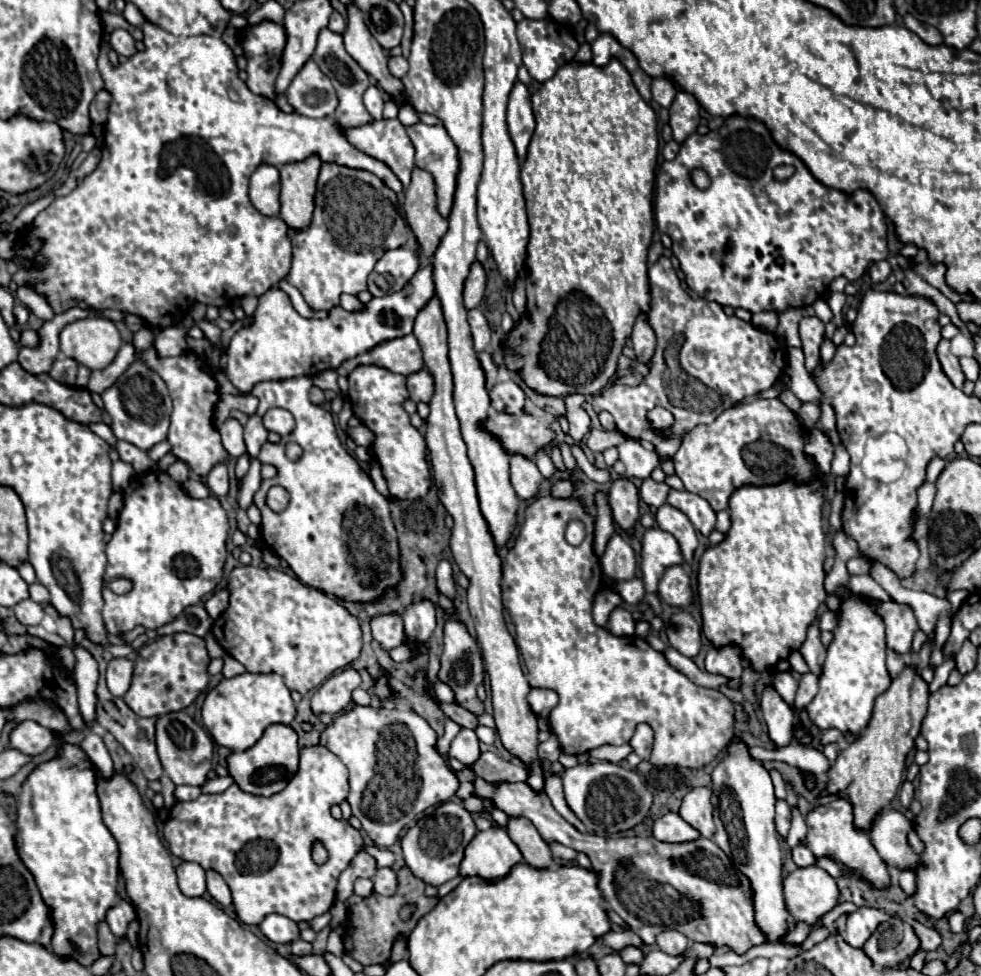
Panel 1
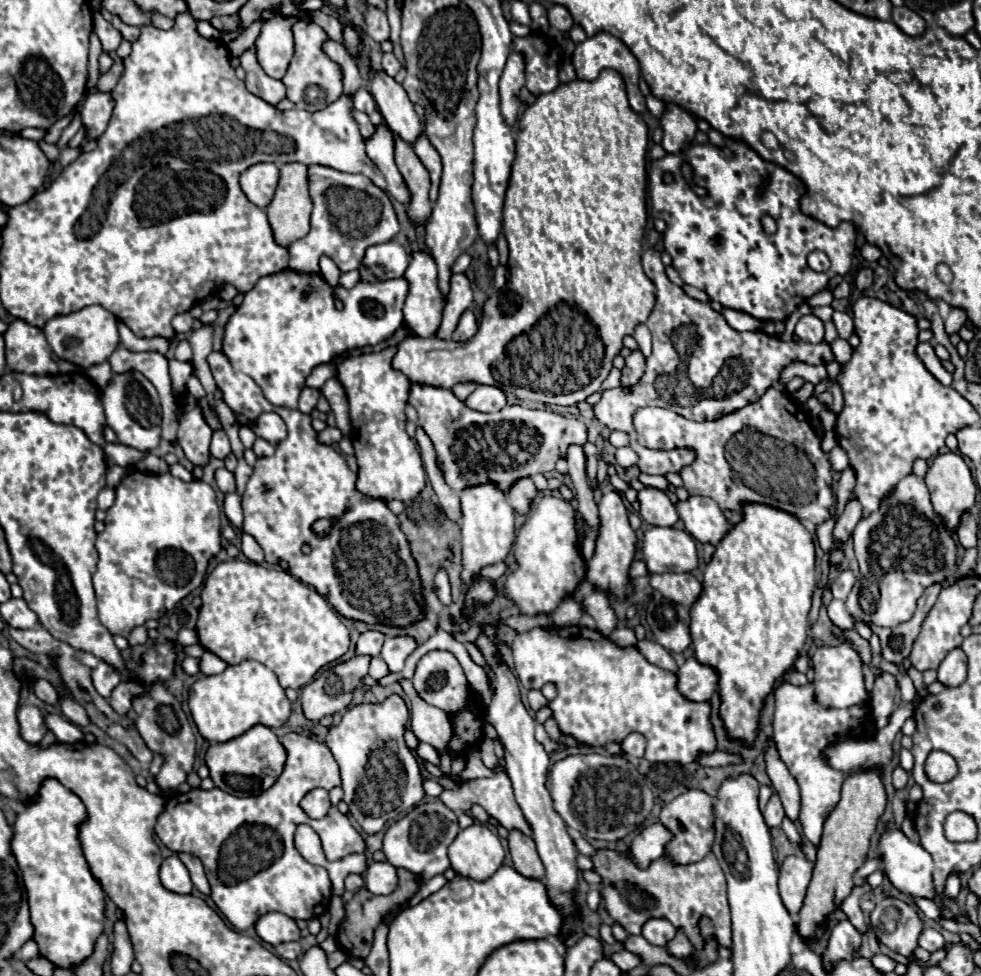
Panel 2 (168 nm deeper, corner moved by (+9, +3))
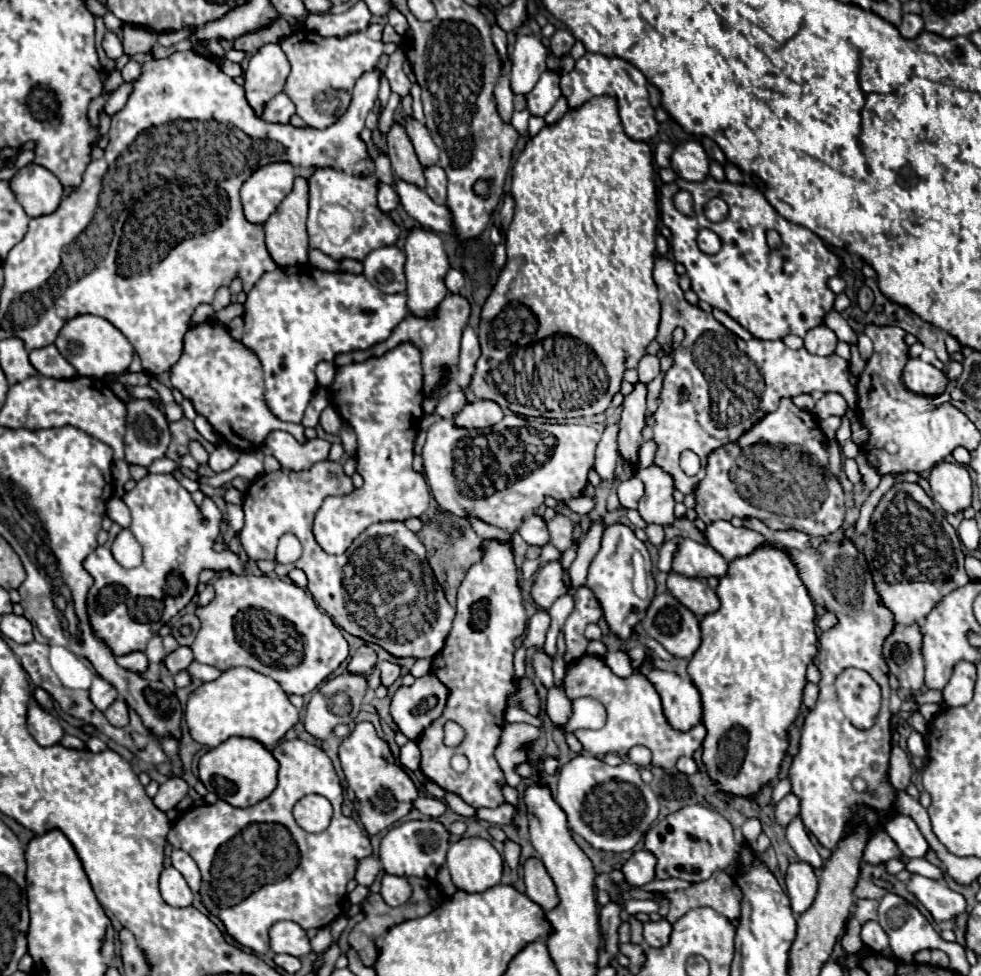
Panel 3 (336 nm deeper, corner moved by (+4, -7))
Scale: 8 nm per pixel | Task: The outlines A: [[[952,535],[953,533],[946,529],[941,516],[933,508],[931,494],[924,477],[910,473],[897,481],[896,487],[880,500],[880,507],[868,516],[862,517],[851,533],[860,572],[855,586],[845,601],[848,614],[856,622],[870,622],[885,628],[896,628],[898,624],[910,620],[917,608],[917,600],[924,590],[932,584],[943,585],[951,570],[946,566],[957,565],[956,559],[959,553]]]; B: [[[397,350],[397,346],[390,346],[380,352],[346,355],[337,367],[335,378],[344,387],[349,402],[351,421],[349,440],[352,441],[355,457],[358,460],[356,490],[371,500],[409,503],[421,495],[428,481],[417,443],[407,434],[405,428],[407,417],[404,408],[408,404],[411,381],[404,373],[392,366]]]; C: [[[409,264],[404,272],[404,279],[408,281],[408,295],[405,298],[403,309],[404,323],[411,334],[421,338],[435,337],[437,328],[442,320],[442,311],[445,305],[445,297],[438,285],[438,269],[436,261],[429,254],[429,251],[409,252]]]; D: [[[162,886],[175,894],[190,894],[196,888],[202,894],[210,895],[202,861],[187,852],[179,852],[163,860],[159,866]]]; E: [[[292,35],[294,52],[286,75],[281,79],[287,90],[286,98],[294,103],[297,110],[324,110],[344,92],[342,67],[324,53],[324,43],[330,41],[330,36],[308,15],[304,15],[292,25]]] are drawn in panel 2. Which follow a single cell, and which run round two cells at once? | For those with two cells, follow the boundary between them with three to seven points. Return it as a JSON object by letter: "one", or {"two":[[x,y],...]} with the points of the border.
{"A":"one","B":"one","C":"one","D":{"two":[[174,855],[186,868],[191,884],[194,887]]},"E":"one"}

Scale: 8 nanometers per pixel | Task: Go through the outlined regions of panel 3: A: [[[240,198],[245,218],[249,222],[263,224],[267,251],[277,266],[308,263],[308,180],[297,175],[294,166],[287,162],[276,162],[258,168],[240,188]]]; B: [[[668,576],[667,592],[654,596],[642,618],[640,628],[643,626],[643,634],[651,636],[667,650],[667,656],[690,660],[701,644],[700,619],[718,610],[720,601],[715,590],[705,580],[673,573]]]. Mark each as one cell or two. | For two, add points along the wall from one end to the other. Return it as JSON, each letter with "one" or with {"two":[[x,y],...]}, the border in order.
{"A":{"two":[[296,174],[292,187],[263,224]]},"B":{"two":[[667,590],[683,604],[699,619]]}}

